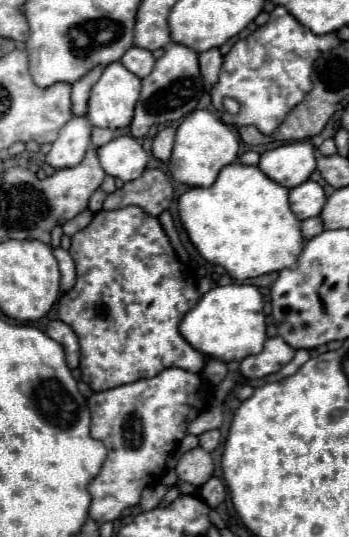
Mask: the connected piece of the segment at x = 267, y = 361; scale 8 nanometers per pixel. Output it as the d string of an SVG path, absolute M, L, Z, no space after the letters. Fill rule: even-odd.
M280 336L268 338L264 344L264 350L256 356L246 356L240 362L240 374L244 378L264 378L268 374L278 372L282 366L286 366L294 358L294 348L290 348Z

